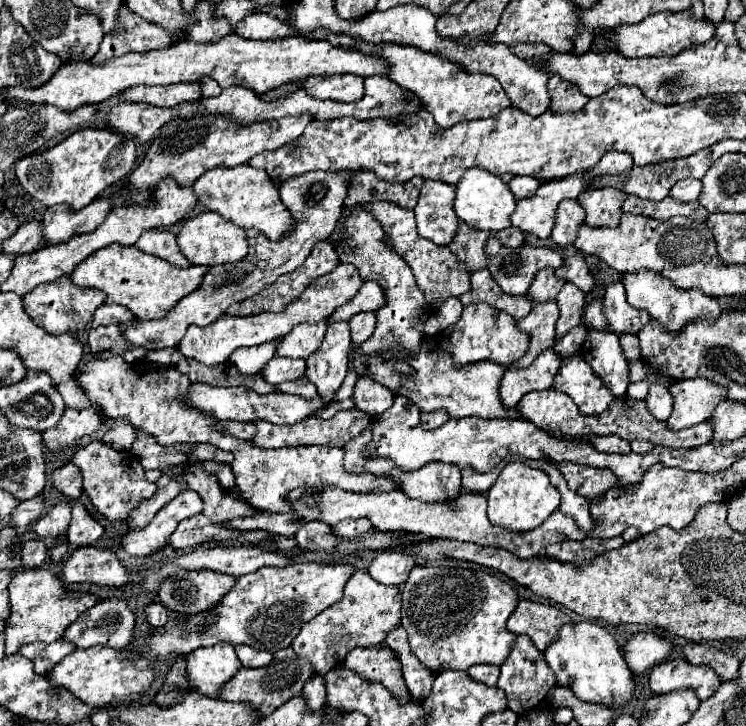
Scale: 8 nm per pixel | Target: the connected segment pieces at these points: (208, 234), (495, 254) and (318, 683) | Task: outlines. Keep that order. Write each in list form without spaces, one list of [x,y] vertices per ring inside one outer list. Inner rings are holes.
[[[202,212],[202,214],[182,222],[176,238],[178,238],[178,246],[180,246],[182,254],[190,260],[190,264],[204,264],[204,266],[234,264],[248,254],[246,230],[228,222],[226,218],[220,218],[214,212]]]
[[[490,236],[486,240],[486,254],[488,254],[488,270],[492,274],[492,278],[498,282],[498,286],[506,292],[506,294],[512,294],[512,296],[520,296],[520,294],[526,294],[528,288],[530,288],[530,282],[534,278],[534,274],[542,268],[558,268],[562,266],[562,254],[558,250],[552,250],[552,248],[544,248],[544,246],[520,246],[520,248],[508,248],[508,246],[502,246],[498,238]]]
[[[314,676],[310,678],[310,682],[306,682],[302,694],[308,700],[308,708],[318,710],[320,706],[326,704],[326,688],[324,688],[324,678],[322,676]]]

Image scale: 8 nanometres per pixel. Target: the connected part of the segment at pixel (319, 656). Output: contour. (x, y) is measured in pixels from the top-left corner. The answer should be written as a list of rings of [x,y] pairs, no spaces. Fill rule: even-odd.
[[[356,572],[350,578],[350,584],[346,584],[342,602],[320,612],[314,622],[306,622],[294,638],[292,648],[298,656],[308,658],[314,664],[316,674],[326,674],[334,666],[342,664],[346,654],[356,646],[374,646],[384,642],[386,636],[400,626],[400,608],[402,594],[398,586],[384,586],[368,572]]]

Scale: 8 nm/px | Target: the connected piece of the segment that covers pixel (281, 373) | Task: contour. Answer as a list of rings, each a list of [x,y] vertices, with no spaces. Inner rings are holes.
[[[274,356],[266,364],[266,368],[260,370],[260,376],[270,384],[280,384],[280,382],[304,378],[304,372],[306,372],[306,362],[304,360],[290,360],[290,358]]]

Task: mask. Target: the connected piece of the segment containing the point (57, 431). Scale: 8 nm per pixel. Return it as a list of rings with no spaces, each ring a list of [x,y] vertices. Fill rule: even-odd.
[[[66,406],[58,426],[42,432],[46,446],[52,450],[50,456],[56,456],[62,448],[74,444],[74,440],[78,440],[82,436],[96,434],[100,430],[102,422],[104,422],[102,414],[98,414],[98,410],[94,410],[94,408],[78,410],[78,408]]]

